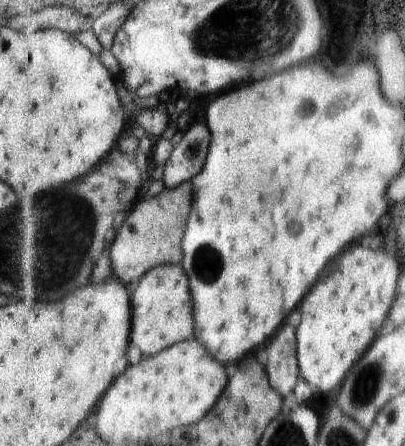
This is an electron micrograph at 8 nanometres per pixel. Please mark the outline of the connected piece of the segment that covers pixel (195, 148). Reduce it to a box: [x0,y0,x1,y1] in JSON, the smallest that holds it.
[164,123,212,188]

